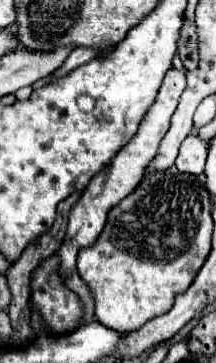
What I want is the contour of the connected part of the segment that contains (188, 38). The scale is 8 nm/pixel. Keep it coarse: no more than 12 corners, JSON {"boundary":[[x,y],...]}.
{"boundary":[[184,23],[178,55],[188,71],[198,67],[198,35]]}

